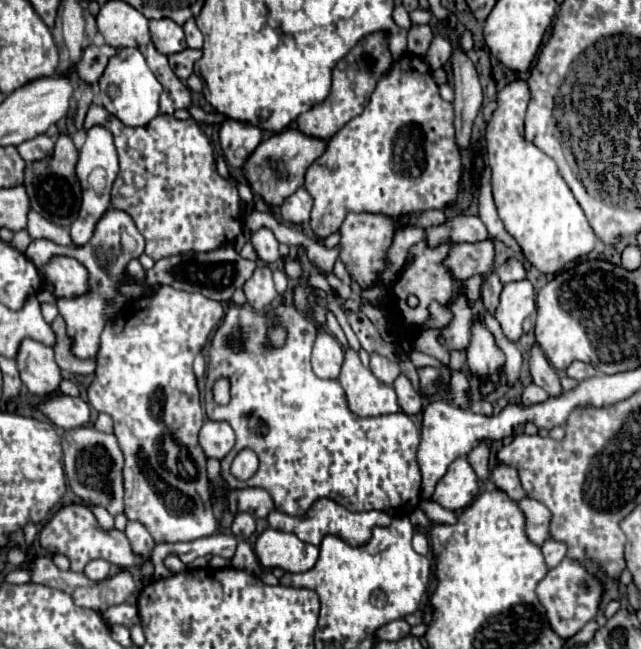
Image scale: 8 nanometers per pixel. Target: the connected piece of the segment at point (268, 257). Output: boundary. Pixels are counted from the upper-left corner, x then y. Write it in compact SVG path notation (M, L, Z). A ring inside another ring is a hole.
M262 228L262 230L254 232L252 234L252 244L254 244L254 248L256 248L262 262L272 264L272 262L276 262L280 258L278 240L274 238L274 234L268 228Z

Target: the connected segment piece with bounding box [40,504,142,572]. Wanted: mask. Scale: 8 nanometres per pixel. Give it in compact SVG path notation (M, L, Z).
M72 504L72 506L64 506L60 508L52 520L42 528L40 532L40 544L48 554L64 554L70 560L70 570L72 572L84 572L84 566L94 560L94 558L102 558L108 560L116 566L134 566L134 564L142 564L142 558L138 558L132 548L130 542L126 538L124 532L120 530L102 530L92 514L92 510L84 504Z

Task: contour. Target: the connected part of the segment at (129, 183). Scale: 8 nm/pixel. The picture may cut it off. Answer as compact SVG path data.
M92 104L86 114L84 128L88 130L92 126L108 128L112 132L114 144L118 144L120 174L112 186L112 208L128 212L128 216L132 216L136 228L146 240L146 254L152 260L168 258L182 252L210 252L234 242L234 238L242 230L238 190L232 182L218 174L212 146L192 118L188 118L186 122L150 122L140 128L130 128L116 116L112 116L106 108Z

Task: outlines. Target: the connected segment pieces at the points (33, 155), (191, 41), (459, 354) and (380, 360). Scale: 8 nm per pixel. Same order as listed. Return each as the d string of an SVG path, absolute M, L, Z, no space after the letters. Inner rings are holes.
M42 134L32 140L22 142L18 146L18 152L26 162L32 162L32 160L44 160L44 158L52 156L52 148L54 148L54 140L48 138L46 134Z
M188 20L188 22L184 24L184 32L186 32L188 48L202 48L202 32L200 32L200 28L196 26L194 20Z
M466 349L464 350L452 350L450 352L449 368L451 370L461 370L466 364Z
M370 354L370 370L384 384L392 384L392 378L396 378L400 374L398 364L394 364L392 360L388 360L388 358L380 356L380 354Z

